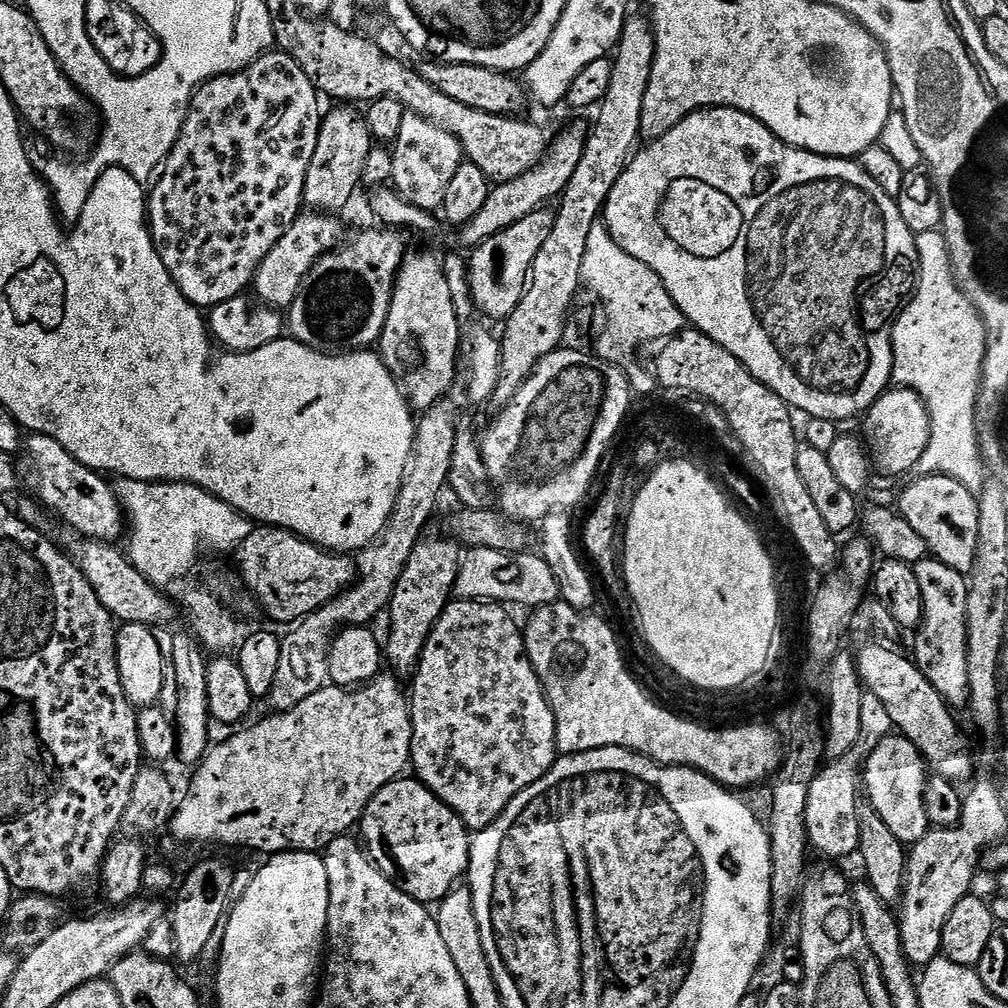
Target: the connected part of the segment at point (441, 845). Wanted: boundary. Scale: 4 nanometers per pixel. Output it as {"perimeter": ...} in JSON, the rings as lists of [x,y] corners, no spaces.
{"perimeter":[[[415,778],[391,780],[366,806],[358,821],[359,839],[362,847],[372,857],[373,864],[379,866],[382,874],[390,878],[410,898],[425,906],[435,906],[451,888],[457,887],[465,879],[470,858],[470,829],[458,818],[450,806],[446,806],[425,784]]]}

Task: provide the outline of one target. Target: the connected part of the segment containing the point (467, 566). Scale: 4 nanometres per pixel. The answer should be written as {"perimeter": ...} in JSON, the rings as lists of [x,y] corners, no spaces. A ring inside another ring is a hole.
{"perimeter":[[[472,546],[463,553],[453,595],[459,600],[491,600],[505,606],[525,604],[535,610],[544,604],[554,604],[561,599],[558,579],[544,560],[532,550],[503,552],[493,548]]]}

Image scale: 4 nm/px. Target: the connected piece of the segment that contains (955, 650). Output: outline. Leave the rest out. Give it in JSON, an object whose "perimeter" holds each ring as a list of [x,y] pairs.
{"perimeter":[[[925,558],[915,564],[918,574],[918,586],[922,590],[922,618],[919,628],[915,629],[916,641],[912,644],[911,655],[922,674],[929,680],[934,690],[941,695],[945,703],[953,709],[962,709],[969,703],[970,679],[967,673],[967,616],[966,602],[969,581],[965,573],[958,570],[950,570],[946,562],[935,558]]]}

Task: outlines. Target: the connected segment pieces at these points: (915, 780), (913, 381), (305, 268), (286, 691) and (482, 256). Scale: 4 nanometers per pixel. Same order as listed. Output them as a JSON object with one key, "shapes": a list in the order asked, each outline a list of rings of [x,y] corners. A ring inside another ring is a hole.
{"shapes":[[[[891,734],[881,739],[874,752],[867,757],[862,771],[862,784],[868,787],[867,803],[874,806],[878,818],[890,826],[894,838],[898,838],[905,846],[911,846],[919,842],[924,835],[930,831],[930,825],[924,805],[924,788],[930,777],[929,769],[926,767],[924,756],[917,750],[907,738],[901,734]]],[[[943,231],[916,234],[916,249],[920,259],[916,290],[891,325],[893,381],[900,386],[910,386],[919,395],[930,420],[929,444],[913,471],[921,475],[952,477],[978,496],[986,485],[986,471],[977,438],[976,393],[980,391],[980,378],[984,374],[988,333],[984,330],[980,313],[964,297],[964,291],[952,276],[952,258],[948,255]]],[[[315,210],[305,211],[278,238],[278,244],[266,254],[266,258],[258,266],[254,279],[254,289],[258,295],[259,303],[266,304],[277,310],[287,309],[289,304],[294,302],[306,274],[314,266],[314,262],[328,252],[333,252],[340,247],[345,239],[344,228],[339,224],[337,217],[332,214],[325,214]]],[[[451,399],[439,400],[432,408],[419,417],[416,425],[416,440],[412,443],[412,456],[408,460],[408,471],[396,504],[392,508],[384,529],[376,539],[360,549],[355,557],[356,582],[351,588],[335,596],[317,612],[311,612],[291,629],[292,632],[280,641],[278,672],[274,674],[274,684],[268,691],[267,703],[273,704],[276,712],[288,712],[298,702],[310,698],[329,683],[328,650],[332,638],[345,626],[368,626],[376,615],[383,613],[392,601],[394,586],[421,536],[425,535],[428,519],[436,512],[440,495],[446,492],[451,458],[454,454],[455,432],[458,423],[456,408]]],[[[545,206],[534,214],[526,214],[522,222],[514,222],[514,226],[494,234],[484,244],[476,245],[468,264],[468,280],[472,302],[481,313],[484,311],[490,319],[503,322],[518,306],[518,302],[522,302],[522,294],[528,289],[528,277],[532,274],[534,258],[538,258],[542,242],[550,238],[555,221],[555,211]]]]}

